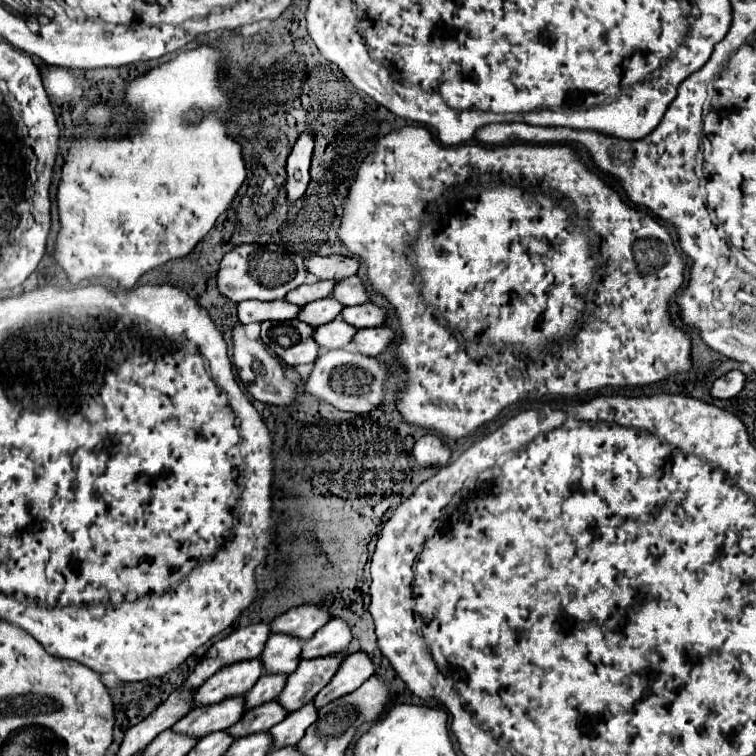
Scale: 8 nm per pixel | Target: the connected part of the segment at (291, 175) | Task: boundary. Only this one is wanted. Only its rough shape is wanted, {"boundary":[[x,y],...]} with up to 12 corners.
{"boundary":[[305,130],[287,160],[287,196],[309,184],[313,134]]}

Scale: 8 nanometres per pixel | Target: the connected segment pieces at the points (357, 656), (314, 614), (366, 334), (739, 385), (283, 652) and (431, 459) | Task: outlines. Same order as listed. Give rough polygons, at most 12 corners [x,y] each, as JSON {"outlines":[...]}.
{"outlines":[[[365,652],[347,654],[333,680],[315,696],[321,708],[375,674]],[[303,604],[271,622],[271,632],[309,640],[329,620],[325,606]],[[363,328],[353,348],[379,356],[397,340],[393,328]],[[731,370],[715,380],[713,398],[733,398],[745,388],[747,376]],[[271,634],[261,654],[269,674],[295,672],[303,640]],[[425,434],[413,456],[421,466],[445,466],[451,450],[439,436]]]}

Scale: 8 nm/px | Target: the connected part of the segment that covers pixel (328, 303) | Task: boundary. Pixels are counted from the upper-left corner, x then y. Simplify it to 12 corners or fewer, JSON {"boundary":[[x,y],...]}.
{"boundary":[[335,298],[303,306],[299,320],[317,328],[339,318]]}

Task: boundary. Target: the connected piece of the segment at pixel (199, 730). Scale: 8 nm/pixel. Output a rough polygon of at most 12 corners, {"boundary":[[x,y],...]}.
{"boundary":[[231,696],[193,708],[173,730],[203,738],[227,730],[245,714],[245,698]]}

